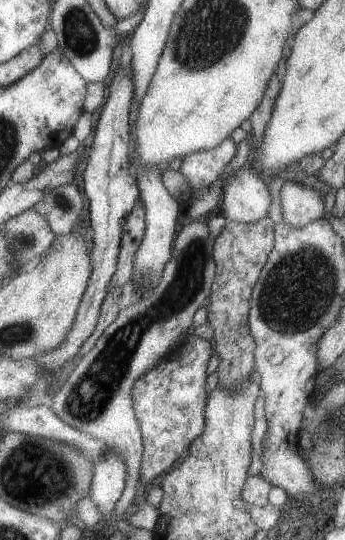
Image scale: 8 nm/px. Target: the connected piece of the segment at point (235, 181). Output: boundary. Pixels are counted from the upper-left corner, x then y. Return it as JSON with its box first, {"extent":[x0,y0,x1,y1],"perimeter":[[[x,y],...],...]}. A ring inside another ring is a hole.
{"extent":[223,170,272,223],"perimeter":[[[250,170],[234,171],[225,178],[223,212],[227,220],[255,223],[268,216],[272,196],[267,179]]]}

